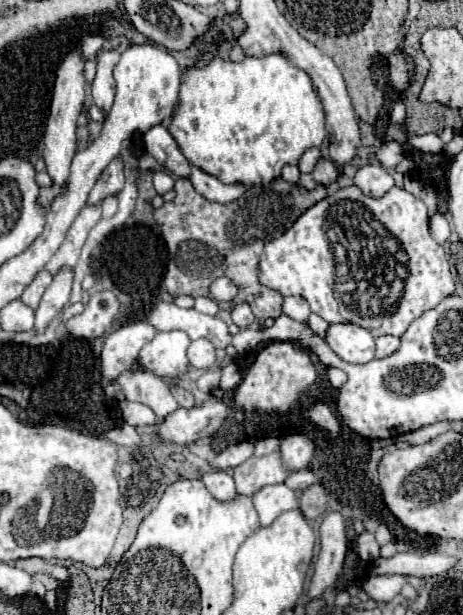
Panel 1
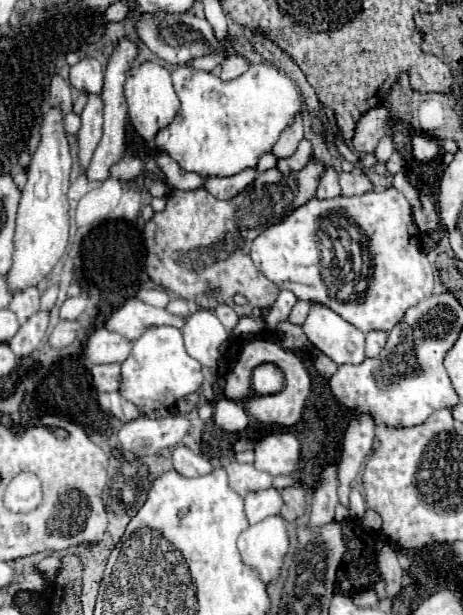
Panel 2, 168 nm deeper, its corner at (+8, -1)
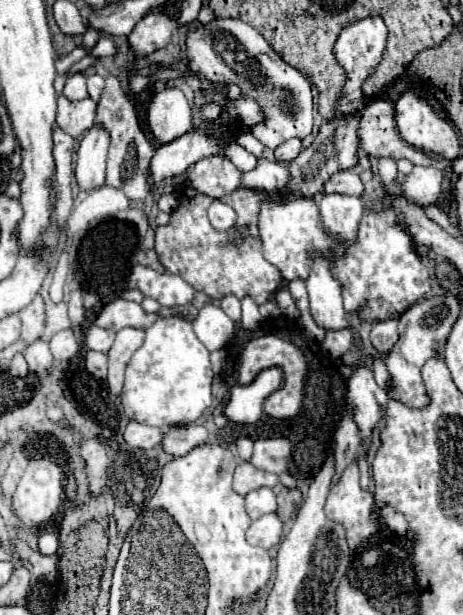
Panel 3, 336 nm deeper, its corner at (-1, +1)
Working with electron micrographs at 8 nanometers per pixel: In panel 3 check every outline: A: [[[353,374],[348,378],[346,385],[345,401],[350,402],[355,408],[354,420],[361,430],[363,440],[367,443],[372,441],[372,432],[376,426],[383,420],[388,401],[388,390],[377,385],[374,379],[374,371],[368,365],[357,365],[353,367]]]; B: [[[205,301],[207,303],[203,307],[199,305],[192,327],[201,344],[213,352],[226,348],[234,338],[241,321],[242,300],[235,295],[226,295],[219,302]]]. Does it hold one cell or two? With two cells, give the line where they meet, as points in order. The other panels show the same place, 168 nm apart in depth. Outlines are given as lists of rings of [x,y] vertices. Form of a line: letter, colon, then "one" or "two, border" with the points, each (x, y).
A: one
B: two, border (218, 302), (220, 308), (237, 325)

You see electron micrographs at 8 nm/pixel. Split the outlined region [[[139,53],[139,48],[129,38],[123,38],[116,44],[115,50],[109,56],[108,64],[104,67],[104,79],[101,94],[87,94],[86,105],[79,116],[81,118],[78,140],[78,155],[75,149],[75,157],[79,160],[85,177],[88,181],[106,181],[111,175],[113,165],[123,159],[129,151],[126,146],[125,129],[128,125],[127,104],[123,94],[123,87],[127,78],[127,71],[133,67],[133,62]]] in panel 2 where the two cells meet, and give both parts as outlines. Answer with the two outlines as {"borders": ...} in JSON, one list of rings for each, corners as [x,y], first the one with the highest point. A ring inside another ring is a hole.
{"borders":[[[[123,38],[116,44],[115,50],[109,56],[108,64],[104,67],[103,87],[101,97],[104,103],[104,124],[103,135],[96,150],[94,150],[92,160],[88,168],[85,169],[85,177],[88,181],[106,181],[111,175],[113,165],[123,159],[126,152],[129,151],[126,146],[125,129],[128,125],[127,120],[127,104],[123,94],[123,87],[127,78],[127,71],[133,67],[133,62],[139,53],[139,48],[129,38]]],[[[87,94],[86,105],[79,116],[81,118],[80,132],[75,141],[78,140],[78,155],[75,149],[75,157],[79,160],[82,170],[88,168],[92,160],[94,150],[103,135],[104,103],[101,94]]]]}

